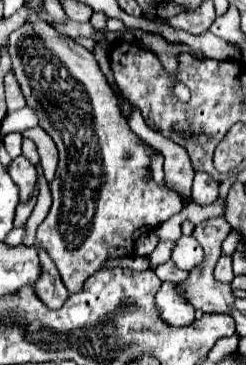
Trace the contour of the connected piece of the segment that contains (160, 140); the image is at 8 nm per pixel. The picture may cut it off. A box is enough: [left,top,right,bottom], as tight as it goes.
[127,109,193,203]

